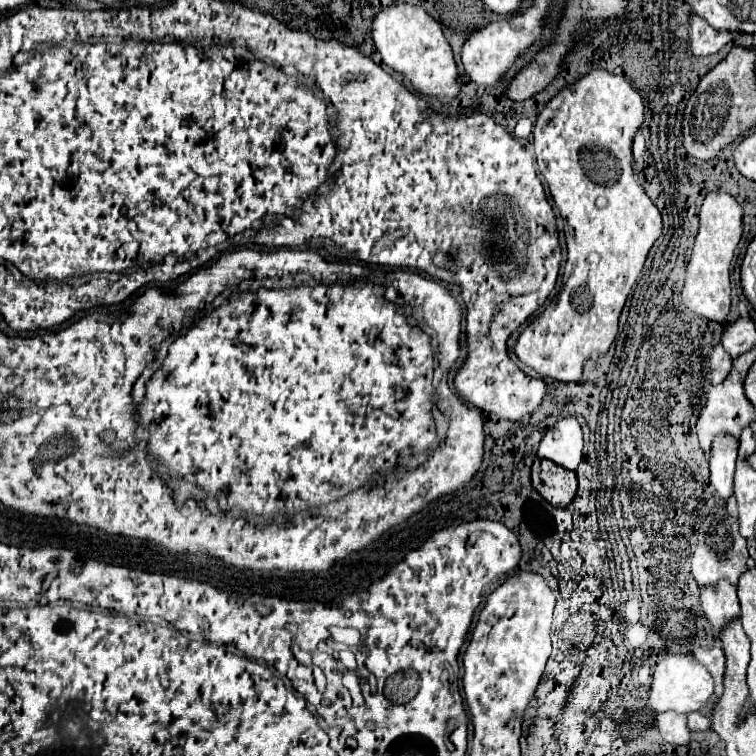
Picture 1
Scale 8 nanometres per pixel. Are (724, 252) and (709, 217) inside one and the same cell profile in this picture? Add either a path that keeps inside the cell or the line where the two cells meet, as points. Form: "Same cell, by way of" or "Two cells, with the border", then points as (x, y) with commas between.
Same cell, by way of (714, 235)

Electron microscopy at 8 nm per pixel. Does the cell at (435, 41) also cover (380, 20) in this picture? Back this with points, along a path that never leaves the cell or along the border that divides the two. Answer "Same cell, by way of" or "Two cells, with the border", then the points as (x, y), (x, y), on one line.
Same cell, by way of (408, 26)

